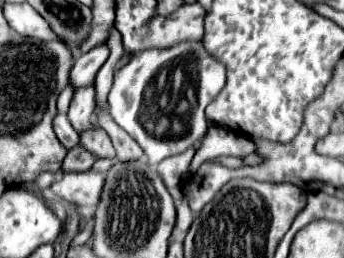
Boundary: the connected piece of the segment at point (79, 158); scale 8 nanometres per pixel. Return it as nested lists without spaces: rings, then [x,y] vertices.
[[[77,145],[75,149],[71,149],[67,153],[67,157],[63,161],[63,169],[65,171],[89,171],[95,161],[97,161],[97,157],[93,153],[87,153],[87,149]]]

